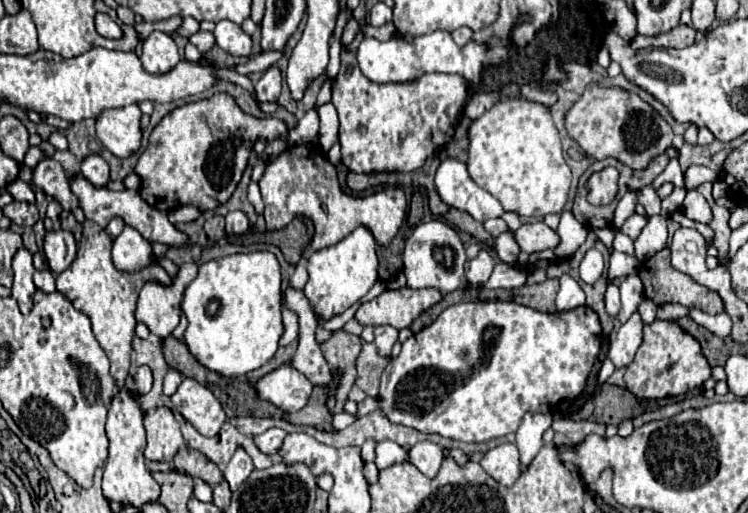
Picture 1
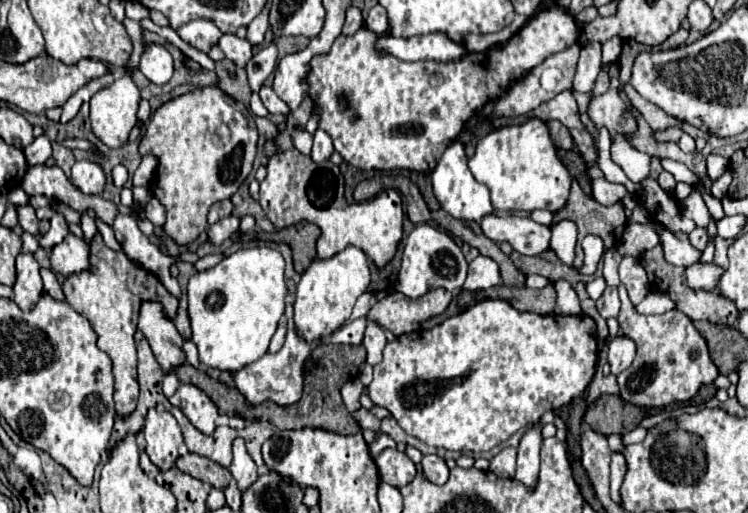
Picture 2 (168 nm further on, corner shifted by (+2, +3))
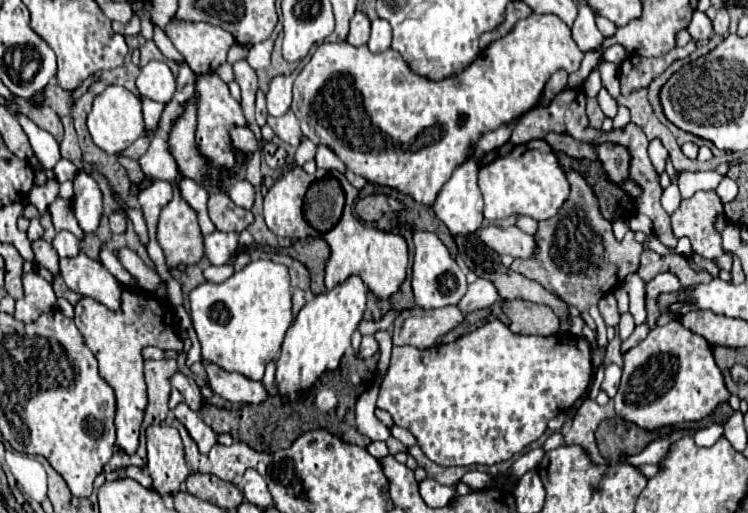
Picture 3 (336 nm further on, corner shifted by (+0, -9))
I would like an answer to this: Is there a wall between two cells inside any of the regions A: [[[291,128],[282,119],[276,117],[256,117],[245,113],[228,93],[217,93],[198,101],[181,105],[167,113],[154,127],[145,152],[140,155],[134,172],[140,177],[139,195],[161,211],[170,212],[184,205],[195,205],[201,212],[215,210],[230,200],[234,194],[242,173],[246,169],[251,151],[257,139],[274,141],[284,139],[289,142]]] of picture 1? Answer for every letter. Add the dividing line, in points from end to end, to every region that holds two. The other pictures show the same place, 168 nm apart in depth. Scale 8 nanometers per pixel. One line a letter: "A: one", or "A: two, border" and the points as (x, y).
A: one

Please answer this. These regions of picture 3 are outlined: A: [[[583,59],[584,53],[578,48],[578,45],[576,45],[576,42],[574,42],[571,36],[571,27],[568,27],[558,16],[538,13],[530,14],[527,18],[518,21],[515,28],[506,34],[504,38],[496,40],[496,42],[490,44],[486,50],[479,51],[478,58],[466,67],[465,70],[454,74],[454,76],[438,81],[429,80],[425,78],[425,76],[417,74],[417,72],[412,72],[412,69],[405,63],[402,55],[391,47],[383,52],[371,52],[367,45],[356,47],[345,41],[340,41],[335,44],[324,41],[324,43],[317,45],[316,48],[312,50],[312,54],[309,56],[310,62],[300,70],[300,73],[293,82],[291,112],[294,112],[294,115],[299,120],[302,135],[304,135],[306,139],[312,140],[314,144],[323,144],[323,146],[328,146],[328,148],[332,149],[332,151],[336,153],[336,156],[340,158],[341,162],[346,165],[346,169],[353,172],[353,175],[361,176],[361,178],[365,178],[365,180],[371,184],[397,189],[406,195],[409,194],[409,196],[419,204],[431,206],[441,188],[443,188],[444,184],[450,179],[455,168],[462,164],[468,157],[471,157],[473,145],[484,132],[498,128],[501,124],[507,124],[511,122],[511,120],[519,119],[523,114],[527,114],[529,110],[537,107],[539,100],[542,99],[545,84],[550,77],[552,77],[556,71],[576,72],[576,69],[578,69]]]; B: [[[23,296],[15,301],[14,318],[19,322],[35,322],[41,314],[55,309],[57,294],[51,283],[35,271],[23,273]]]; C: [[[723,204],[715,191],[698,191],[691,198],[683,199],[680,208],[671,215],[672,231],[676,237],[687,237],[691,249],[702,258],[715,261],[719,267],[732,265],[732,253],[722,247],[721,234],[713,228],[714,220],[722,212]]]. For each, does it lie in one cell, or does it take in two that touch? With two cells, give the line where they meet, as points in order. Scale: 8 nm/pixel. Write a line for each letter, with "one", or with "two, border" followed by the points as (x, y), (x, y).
A: one
B: one
C: one

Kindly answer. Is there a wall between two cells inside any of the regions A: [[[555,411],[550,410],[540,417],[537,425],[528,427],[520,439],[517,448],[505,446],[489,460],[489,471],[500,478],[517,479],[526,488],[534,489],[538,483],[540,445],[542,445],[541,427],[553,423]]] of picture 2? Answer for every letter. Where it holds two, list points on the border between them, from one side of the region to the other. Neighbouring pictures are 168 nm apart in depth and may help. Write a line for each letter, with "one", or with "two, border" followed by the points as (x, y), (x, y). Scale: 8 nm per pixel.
A: two, border (517, 448), (516, 463), (515, 478)

